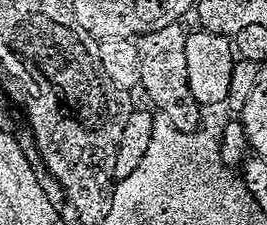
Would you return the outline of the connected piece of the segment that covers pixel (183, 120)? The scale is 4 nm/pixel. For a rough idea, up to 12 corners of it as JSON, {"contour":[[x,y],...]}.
{"contour":[[185,28],[135,40],[139,88],[182,132],[200,127],[187,86]]}

